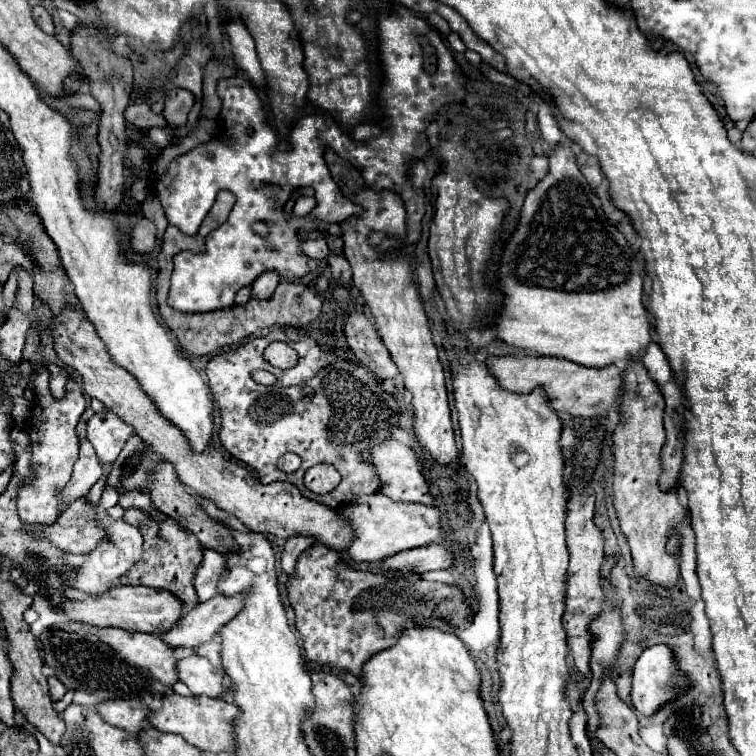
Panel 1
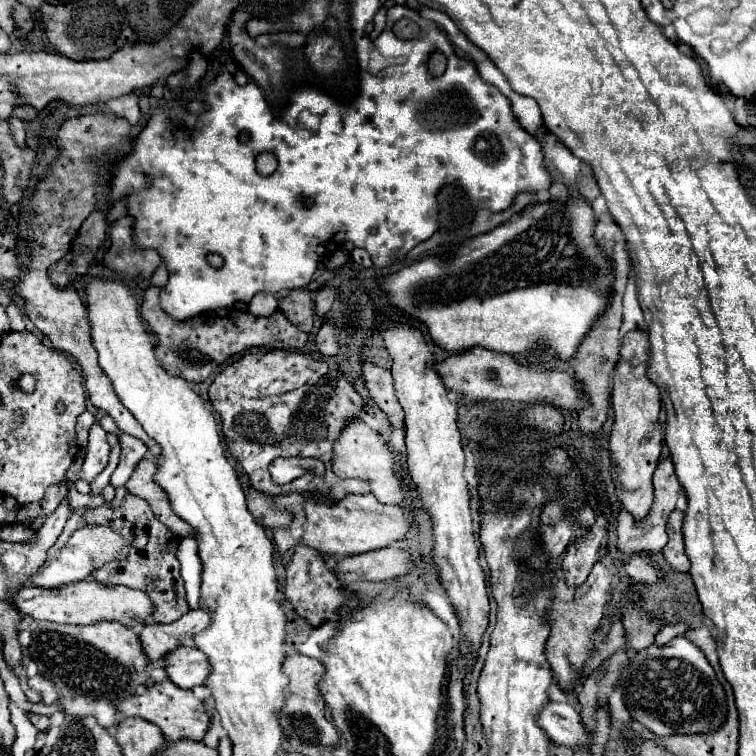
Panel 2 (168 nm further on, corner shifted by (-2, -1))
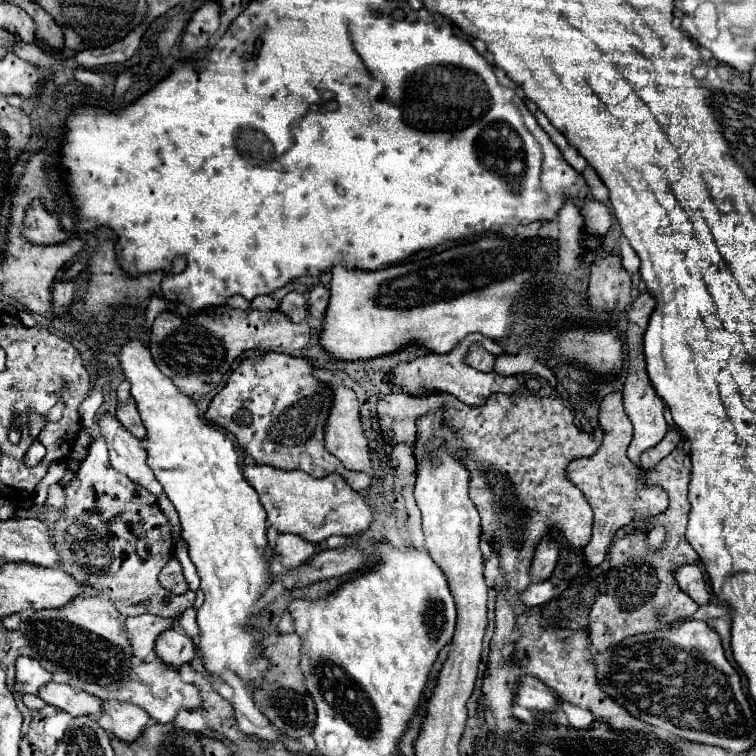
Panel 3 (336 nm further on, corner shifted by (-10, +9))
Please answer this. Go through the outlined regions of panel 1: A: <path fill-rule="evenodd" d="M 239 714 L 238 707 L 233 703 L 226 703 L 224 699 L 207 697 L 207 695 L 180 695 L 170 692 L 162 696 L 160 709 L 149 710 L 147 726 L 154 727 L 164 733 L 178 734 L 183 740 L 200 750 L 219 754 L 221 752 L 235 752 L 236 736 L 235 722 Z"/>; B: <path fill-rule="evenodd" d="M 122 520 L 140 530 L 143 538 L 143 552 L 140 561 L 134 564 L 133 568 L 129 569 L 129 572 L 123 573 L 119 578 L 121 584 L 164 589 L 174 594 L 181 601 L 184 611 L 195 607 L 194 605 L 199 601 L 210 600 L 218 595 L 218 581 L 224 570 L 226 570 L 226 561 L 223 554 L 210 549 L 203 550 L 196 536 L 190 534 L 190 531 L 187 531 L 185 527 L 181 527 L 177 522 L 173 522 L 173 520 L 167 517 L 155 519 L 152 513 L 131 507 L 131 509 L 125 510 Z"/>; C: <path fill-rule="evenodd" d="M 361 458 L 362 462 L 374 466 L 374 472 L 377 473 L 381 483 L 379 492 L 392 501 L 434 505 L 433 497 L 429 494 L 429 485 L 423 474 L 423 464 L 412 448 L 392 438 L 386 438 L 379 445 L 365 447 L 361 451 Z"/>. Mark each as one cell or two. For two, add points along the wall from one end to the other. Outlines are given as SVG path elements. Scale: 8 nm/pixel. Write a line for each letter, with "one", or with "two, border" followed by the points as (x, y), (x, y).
A: one
B: two, border (203, 550), (201, 561), (197, 565), (193, 576), (193, 588), (198, 601)
C: one

